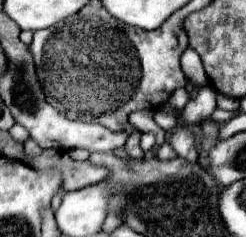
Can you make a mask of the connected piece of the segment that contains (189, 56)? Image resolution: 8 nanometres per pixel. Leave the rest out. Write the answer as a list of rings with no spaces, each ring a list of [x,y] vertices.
[[[188,47],[184,53],[182,53],[182,69],[188,77],[192,77],[198,85],[206,85],[208,83],[208,77],[206,77],[206,71],[202,67],[202,61],[200,61],[200,55],[196,51],[192,51],[192,47]]]

